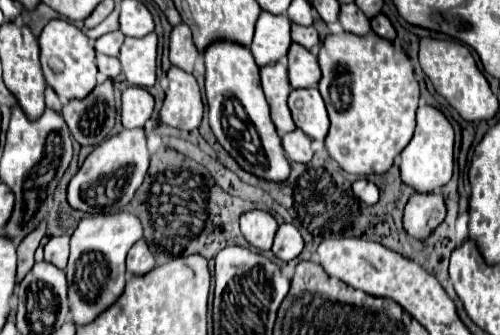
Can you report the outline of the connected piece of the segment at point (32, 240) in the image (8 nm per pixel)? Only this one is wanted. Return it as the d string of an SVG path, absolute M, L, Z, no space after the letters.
M42 223L36 233L30 233L30 235L18 245L18 271L16 271L18 283L20 283L20 281L24 279L24 275L32 269L32 265L34 265L34 251L38 249L44 233L46 233L46 229L44 229L44 223Z

